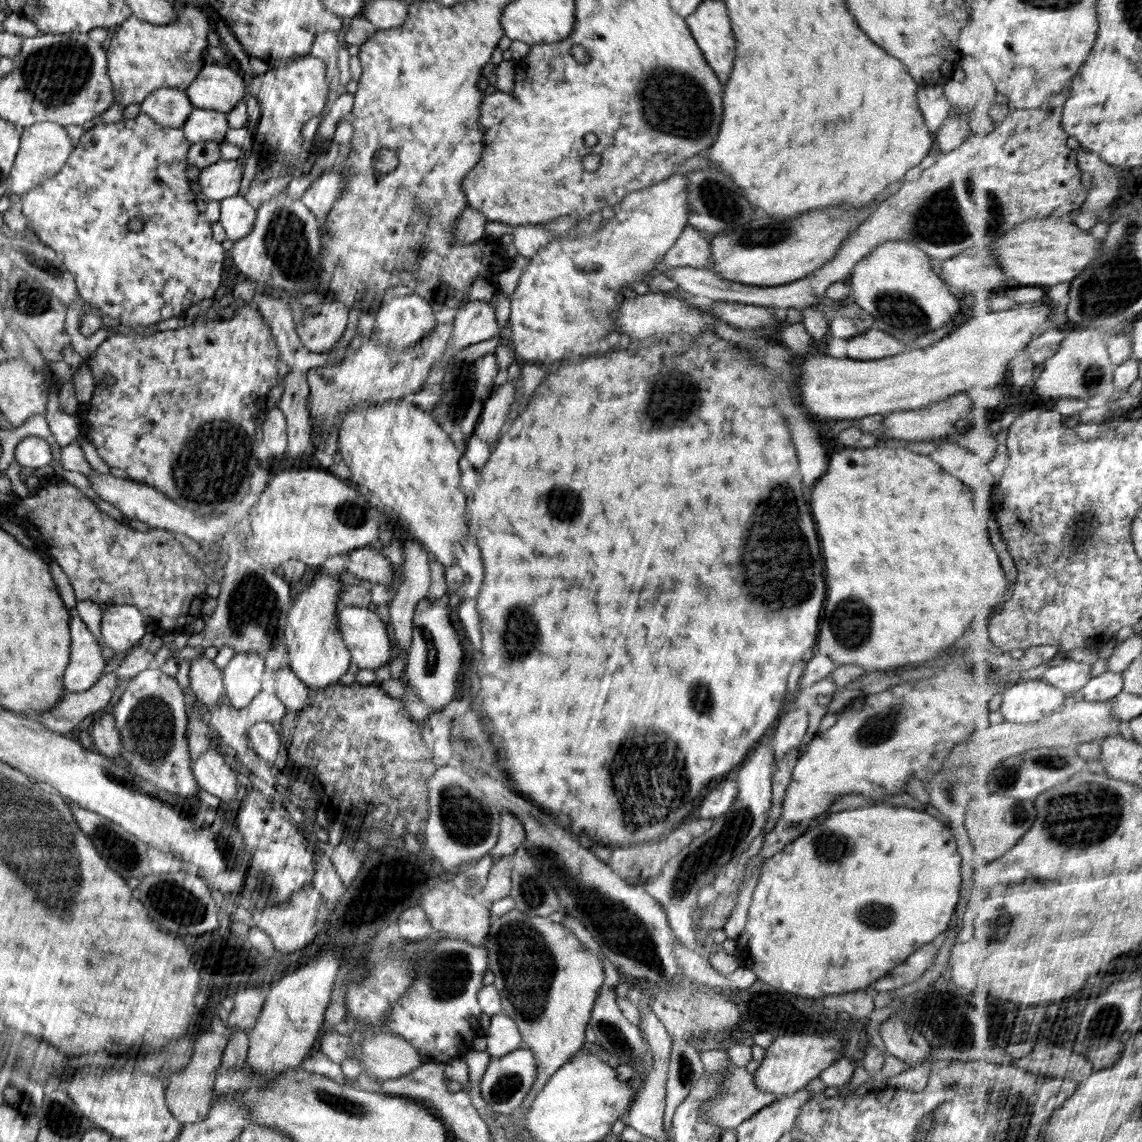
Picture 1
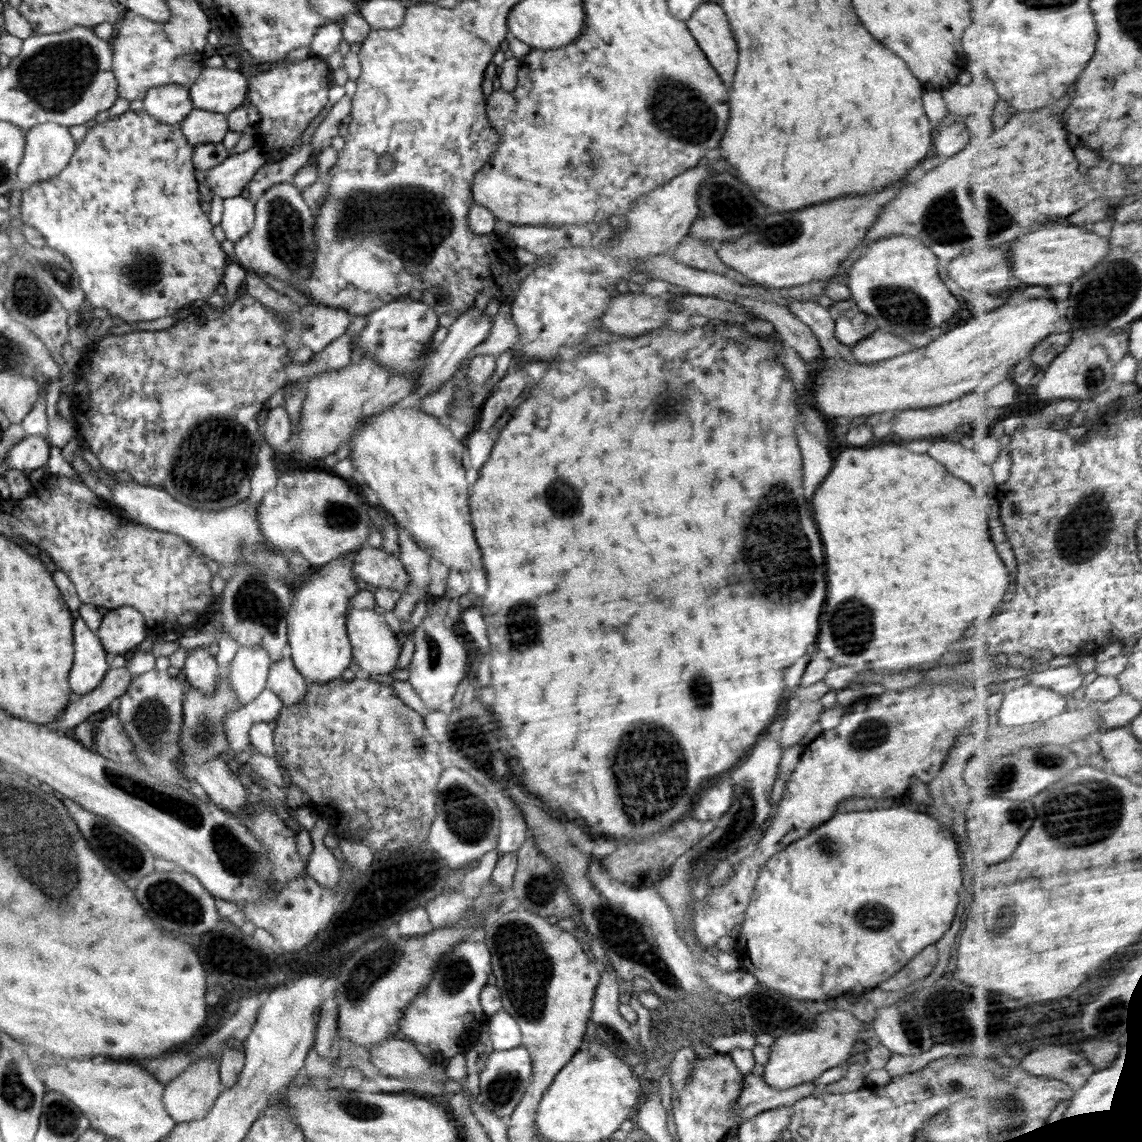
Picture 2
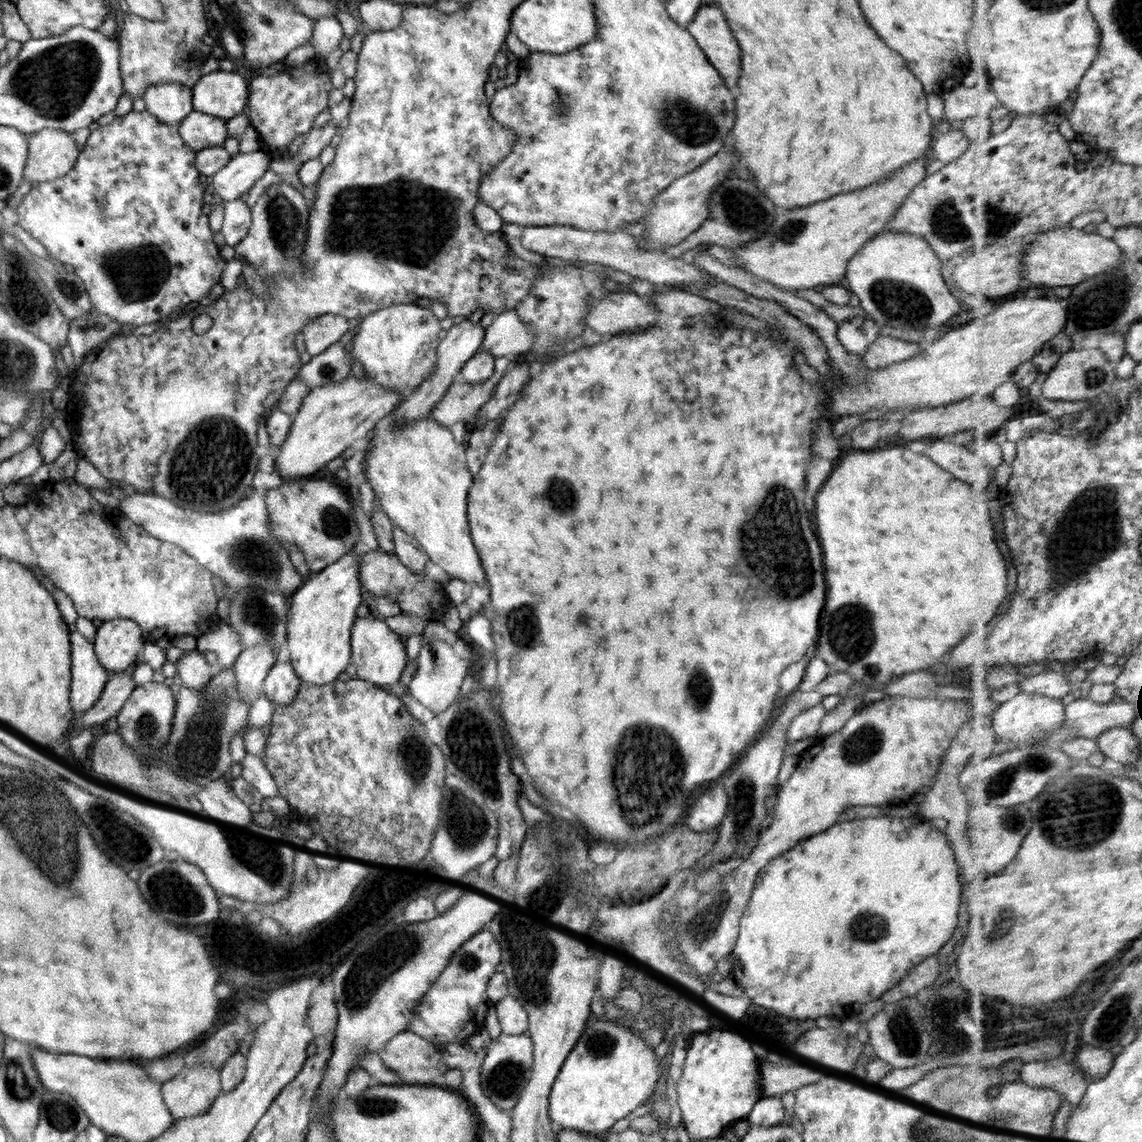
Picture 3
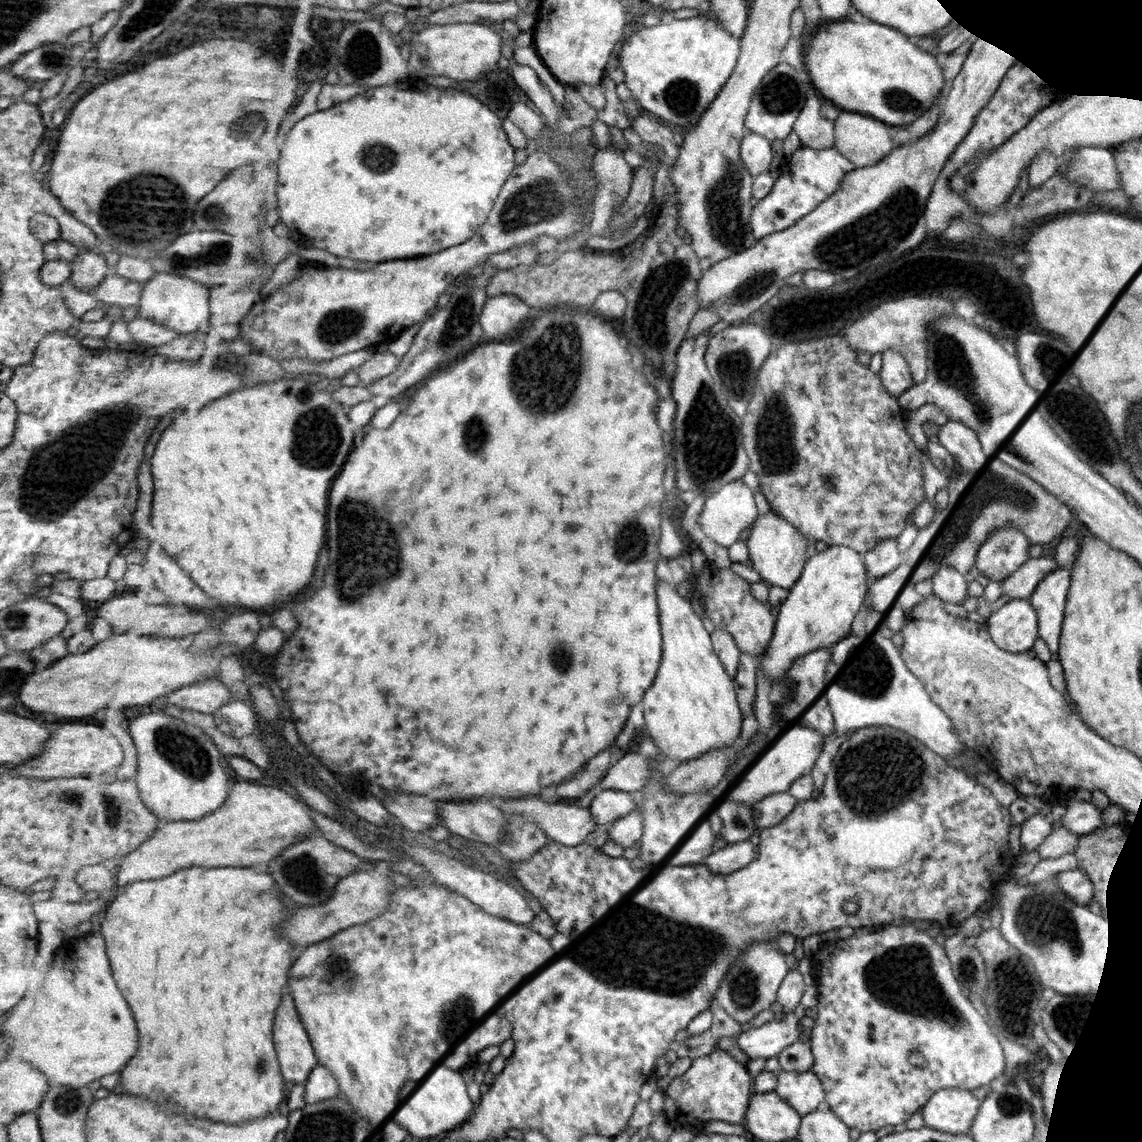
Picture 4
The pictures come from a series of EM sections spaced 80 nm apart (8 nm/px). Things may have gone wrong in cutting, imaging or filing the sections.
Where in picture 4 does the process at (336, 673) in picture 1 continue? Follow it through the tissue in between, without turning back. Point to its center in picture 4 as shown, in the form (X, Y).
(818, 609)

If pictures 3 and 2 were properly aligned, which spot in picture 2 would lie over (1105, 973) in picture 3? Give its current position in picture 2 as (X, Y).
(1108, 966)

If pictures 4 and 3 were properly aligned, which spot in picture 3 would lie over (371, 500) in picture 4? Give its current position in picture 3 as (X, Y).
(784, 591)

